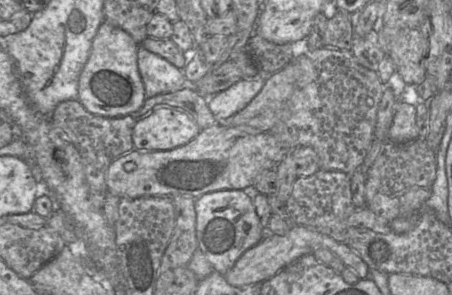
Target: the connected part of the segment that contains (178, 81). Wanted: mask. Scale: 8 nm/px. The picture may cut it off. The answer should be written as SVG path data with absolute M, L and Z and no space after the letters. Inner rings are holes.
M138 45L137 49L137 65L147 98L175 92L181 87L189 85L183 70L141 45Z

